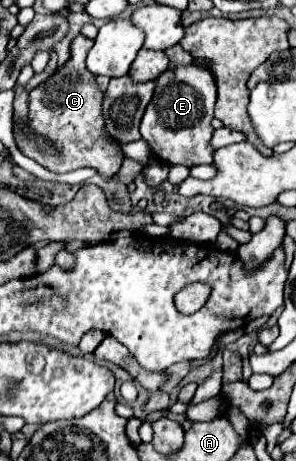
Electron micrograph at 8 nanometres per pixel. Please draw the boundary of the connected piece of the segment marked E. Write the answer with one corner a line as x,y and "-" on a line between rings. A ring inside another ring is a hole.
179,44
165,50
171,62
177,62
175,70
165,70
157,78
155,94
141,120
141,136
149,144
151,154
167,164
183,164
187,168
213,162
213,106
217,100
217,86
207,68
195,64
193,56
187,56

